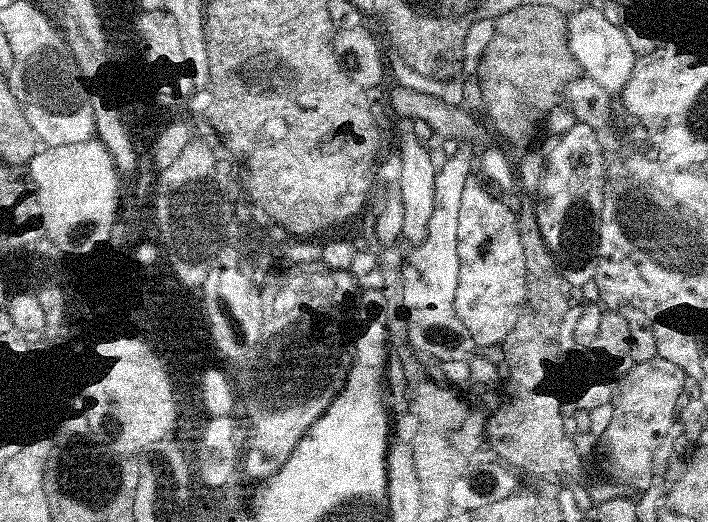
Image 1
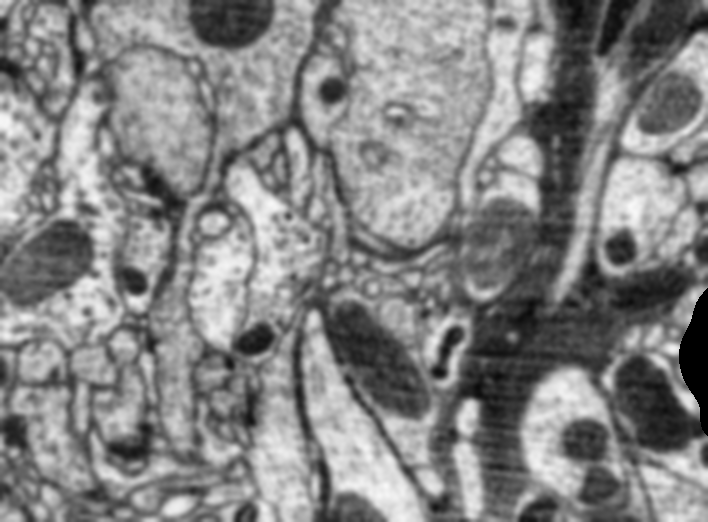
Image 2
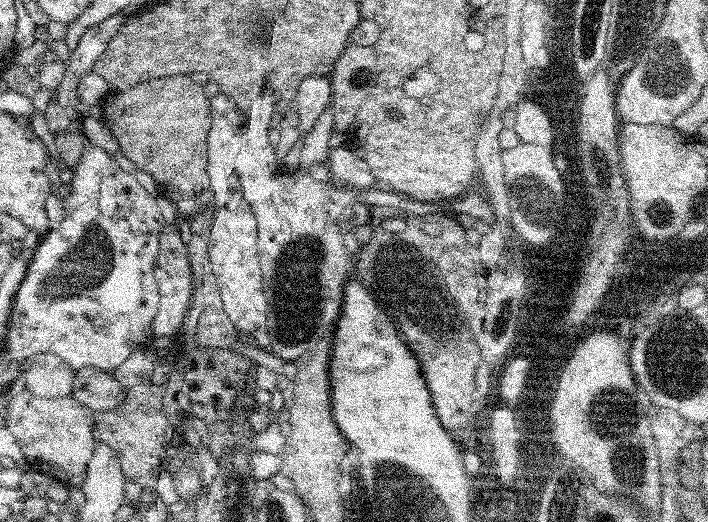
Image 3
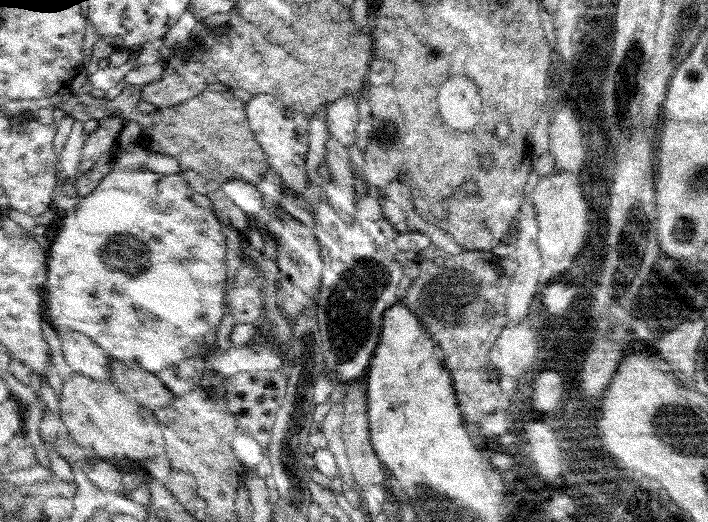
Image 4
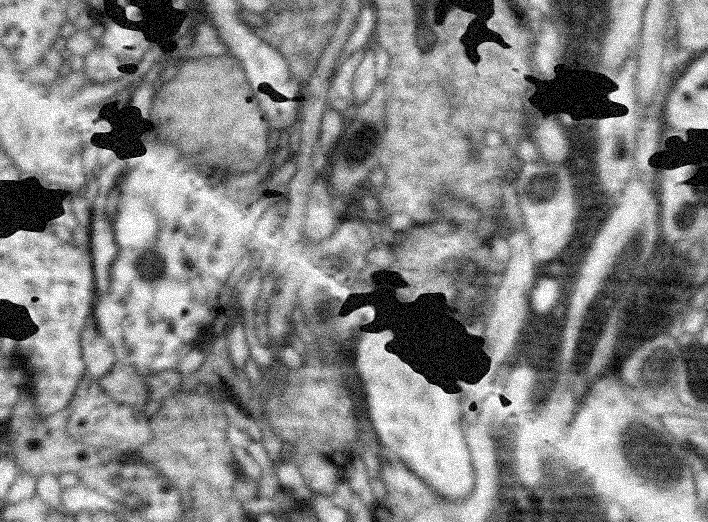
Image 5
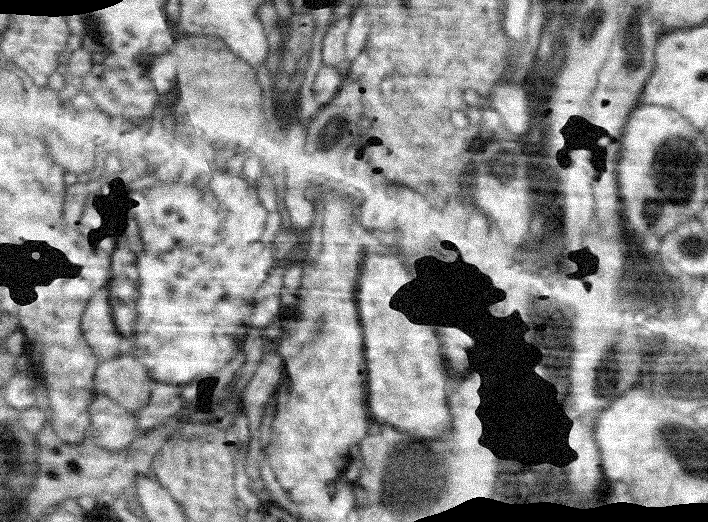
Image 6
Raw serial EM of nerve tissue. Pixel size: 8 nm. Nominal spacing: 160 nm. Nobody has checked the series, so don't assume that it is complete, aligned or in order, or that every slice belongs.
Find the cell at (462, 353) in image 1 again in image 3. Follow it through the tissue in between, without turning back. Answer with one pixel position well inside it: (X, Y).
(302, 253)

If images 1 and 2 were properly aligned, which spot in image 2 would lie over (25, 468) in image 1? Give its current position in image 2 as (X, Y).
(685, 511)

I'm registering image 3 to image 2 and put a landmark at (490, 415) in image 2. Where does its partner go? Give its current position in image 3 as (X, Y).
(537, 378)

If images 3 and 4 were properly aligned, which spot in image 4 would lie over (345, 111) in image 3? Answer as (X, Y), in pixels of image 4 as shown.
(387, 154)

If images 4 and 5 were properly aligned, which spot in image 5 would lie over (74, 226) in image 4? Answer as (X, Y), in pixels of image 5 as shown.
(113, 233)

